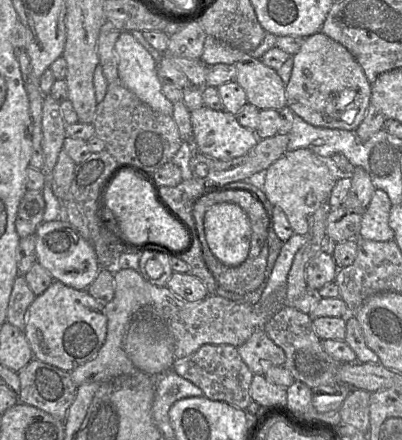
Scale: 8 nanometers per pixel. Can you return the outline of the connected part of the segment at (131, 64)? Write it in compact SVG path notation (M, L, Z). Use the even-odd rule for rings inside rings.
M129 31L120 33L115 53L120 83L155 111L172 116L173 103L161 91L154 57Z

